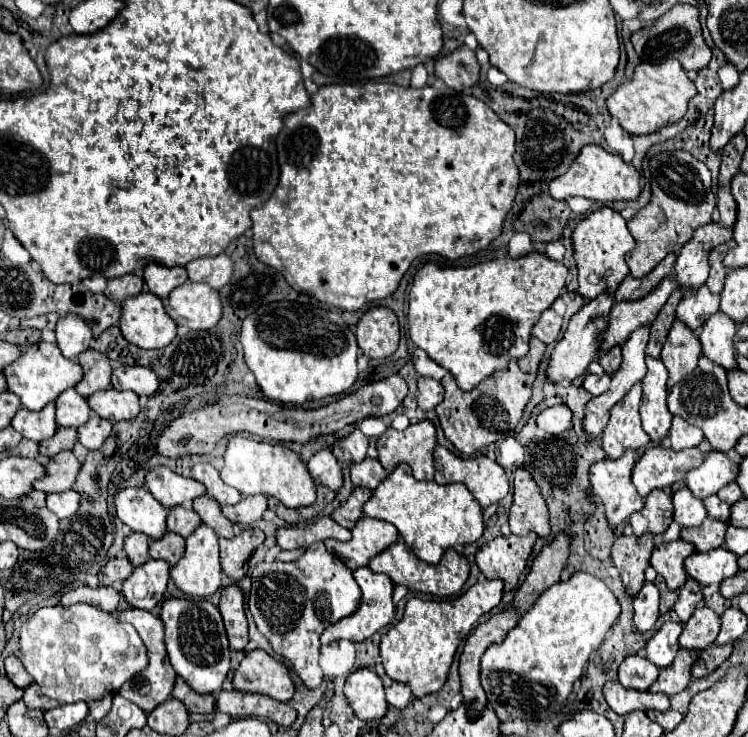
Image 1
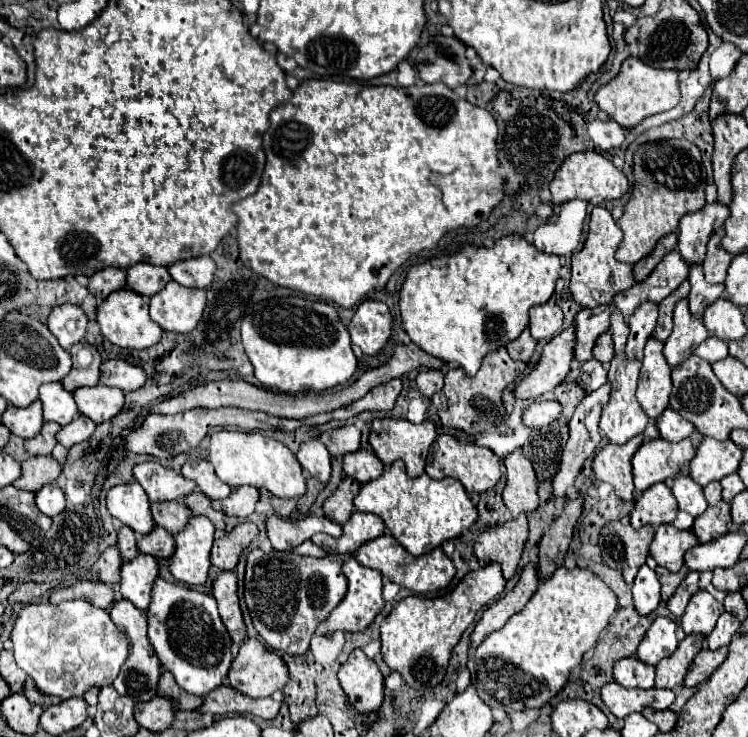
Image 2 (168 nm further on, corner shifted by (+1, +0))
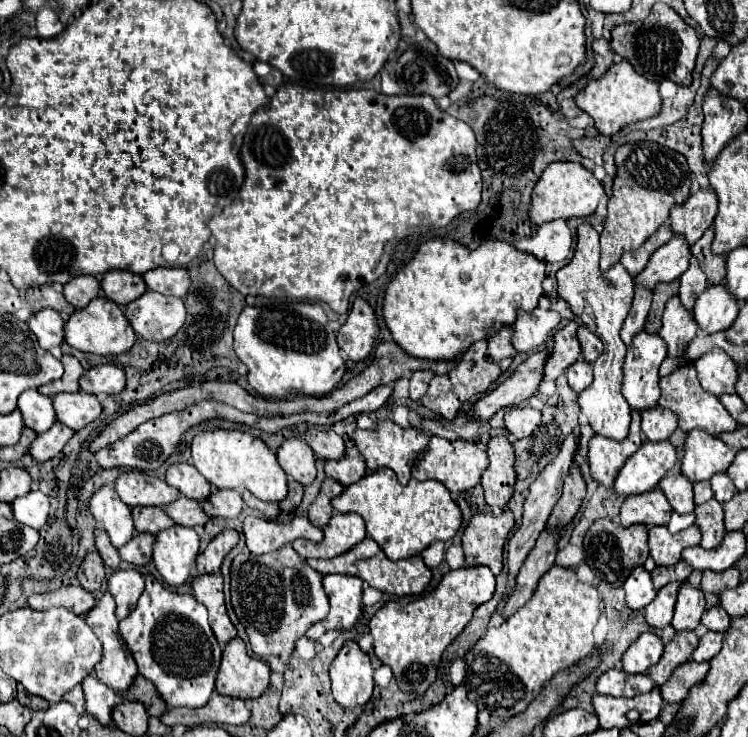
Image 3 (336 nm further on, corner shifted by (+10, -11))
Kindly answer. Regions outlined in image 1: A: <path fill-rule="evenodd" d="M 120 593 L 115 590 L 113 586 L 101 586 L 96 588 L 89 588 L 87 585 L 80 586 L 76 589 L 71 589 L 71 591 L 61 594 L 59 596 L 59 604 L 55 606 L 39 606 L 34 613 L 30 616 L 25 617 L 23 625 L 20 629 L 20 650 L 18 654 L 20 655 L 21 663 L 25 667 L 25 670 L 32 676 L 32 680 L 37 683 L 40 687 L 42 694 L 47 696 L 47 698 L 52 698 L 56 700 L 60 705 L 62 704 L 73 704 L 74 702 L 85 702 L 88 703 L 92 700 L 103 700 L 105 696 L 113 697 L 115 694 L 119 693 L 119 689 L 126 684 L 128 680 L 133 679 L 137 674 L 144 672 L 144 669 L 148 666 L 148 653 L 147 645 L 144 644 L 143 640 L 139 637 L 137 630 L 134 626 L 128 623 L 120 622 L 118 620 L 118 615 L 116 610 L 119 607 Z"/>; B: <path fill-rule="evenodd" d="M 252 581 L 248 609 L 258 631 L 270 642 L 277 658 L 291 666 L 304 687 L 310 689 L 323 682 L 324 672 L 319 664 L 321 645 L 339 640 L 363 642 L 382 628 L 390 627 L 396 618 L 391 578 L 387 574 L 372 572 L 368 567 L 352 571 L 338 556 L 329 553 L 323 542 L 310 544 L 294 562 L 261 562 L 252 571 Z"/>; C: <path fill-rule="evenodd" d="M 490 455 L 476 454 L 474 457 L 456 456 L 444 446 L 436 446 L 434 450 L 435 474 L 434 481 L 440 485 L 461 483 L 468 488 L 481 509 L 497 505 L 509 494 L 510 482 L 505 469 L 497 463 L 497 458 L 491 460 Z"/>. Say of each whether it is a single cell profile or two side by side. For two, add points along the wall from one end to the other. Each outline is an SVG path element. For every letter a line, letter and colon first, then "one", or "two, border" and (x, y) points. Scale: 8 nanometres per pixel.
A: two, border (59, 604), (73, 605), (83, 602), (115, 614)
B: two, border (353, 571), (361, 593), (359, 606), (349, 615), (331, 623), (319, 636), (321, 644)
C: one

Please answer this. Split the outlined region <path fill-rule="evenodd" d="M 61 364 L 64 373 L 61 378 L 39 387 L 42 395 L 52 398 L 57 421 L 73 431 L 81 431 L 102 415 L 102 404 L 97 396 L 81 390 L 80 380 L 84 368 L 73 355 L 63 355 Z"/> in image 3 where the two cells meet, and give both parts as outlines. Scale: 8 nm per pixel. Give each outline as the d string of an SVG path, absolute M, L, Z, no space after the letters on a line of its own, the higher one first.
M66 354L60 360L64 367L63 376L38 389L39 393L49 398L53 398L54 395L61 393L76 393L81 391L80 380L83 376L84 368L81 366L82 364L79 362L79 359L76 359L73 355Z
M86 391L61 393L52 398L57 421L73 431L81 431L102 415L102 404L97 396Z

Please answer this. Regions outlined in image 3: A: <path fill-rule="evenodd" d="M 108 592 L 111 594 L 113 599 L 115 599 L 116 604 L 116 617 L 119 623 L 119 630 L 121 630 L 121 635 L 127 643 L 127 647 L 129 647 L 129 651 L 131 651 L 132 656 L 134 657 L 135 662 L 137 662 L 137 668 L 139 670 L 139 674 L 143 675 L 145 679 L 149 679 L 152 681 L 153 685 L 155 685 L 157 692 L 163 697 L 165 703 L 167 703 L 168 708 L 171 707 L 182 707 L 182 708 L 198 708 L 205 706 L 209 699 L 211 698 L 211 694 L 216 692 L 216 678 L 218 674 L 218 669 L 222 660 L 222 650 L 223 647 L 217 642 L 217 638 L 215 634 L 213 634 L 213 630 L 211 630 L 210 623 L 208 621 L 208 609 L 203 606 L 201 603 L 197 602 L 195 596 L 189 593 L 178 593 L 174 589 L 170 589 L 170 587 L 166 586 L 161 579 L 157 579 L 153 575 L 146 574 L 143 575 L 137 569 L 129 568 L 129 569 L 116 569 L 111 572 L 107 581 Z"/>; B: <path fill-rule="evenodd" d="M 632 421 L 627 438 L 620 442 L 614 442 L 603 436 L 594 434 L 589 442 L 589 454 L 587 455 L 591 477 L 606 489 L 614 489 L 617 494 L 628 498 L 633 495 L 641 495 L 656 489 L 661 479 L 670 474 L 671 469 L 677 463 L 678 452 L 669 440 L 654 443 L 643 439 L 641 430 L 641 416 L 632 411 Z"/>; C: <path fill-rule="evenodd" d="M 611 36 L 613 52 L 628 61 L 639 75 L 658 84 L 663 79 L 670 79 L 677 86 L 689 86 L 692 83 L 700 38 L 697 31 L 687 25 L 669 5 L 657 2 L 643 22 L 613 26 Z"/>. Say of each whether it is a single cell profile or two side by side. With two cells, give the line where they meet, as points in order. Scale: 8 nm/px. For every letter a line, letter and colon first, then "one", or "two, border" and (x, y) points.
A: two, border (145, 575), (143, 588), (136, 603), (128, 615), (119, 621)
B: two, border (645, 440), (620, 467), (612, 487)
C: one

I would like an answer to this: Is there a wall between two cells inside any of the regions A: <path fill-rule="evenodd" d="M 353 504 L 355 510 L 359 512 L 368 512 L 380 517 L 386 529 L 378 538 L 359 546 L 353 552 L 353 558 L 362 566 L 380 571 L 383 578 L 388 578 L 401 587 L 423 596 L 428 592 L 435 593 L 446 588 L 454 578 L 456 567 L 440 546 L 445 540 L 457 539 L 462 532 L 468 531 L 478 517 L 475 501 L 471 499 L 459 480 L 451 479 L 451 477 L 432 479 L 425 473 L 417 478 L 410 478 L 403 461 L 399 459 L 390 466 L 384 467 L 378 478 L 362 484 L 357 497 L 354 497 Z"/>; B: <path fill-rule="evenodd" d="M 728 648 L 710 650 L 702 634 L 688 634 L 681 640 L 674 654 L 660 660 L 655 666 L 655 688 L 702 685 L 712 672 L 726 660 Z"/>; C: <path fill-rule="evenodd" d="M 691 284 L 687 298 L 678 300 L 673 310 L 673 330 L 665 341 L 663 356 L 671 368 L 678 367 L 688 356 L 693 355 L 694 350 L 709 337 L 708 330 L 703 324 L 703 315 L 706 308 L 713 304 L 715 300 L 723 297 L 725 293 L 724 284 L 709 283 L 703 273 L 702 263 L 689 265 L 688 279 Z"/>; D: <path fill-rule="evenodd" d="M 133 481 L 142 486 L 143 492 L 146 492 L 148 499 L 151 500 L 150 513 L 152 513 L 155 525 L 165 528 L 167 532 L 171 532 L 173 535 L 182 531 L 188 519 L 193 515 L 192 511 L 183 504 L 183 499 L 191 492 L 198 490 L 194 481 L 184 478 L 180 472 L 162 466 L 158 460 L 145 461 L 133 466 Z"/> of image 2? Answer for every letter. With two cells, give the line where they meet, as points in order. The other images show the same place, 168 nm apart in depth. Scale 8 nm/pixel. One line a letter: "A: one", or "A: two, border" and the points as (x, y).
A: two, border (386, 530), (415, 556), (425, 553), (434, 547), (439, 547)
B: two, border (705, 646), (695, 654), (687, 667), (682, 681), (683, 684)
C: two, border (687, 298), (688, 309), (702, 319)
D: two, border (182, 501), (165, 499), (151, 502)

